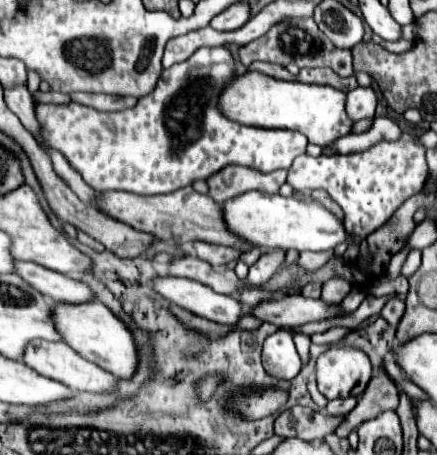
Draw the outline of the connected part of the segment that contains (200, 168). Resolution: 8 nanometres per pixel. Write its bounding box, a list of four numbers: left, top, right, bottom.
[34,46,306,196]

